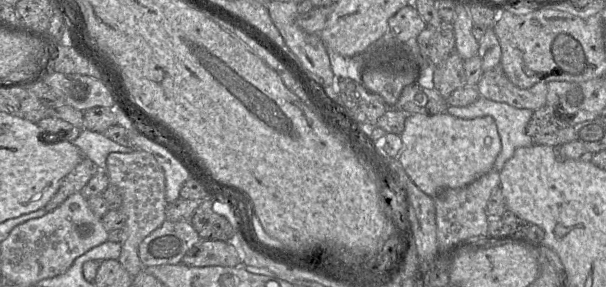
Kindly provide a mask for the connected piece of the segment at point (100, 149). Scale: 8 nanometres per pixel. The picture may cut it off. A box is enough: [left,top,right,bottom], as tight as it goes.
[72,129,140,171]

